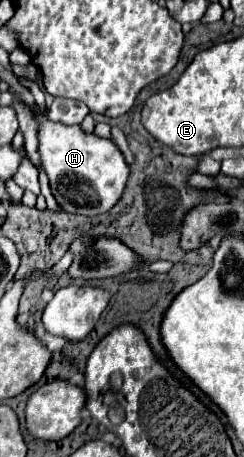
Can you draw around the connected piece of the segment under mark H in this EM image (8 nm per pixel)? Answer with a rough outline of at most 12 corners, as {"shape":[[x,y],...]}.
{"shape":[[38,123],[42,169],[60,209],[110,211],[128,163],[80,125]]}

